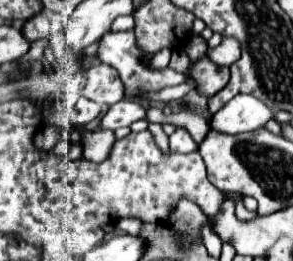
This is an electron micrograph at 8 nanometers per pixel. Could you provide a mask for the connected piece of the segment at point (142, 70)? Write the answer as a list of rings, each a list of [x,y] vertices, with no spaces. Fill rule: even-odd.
[[[109,31],[105,33],[99,41],[97,41],[99,49],[95,53],[95,57],[101,63],[107,63],[111,67],[115,67],[121,75],[121,81],[125,85],[125,97],[129,99],[137,99],[141,91],[149,91],[149,89],[161,89],[161,87],[169,87],[169,85],[179,85],[185,83],[187,77],[173,71],[171,67],[163,69],[163,71],[155,71],[149,67],[149,59],[151,55],[145,55],[137,45],[135,45],[135,35],[133,31]]]

